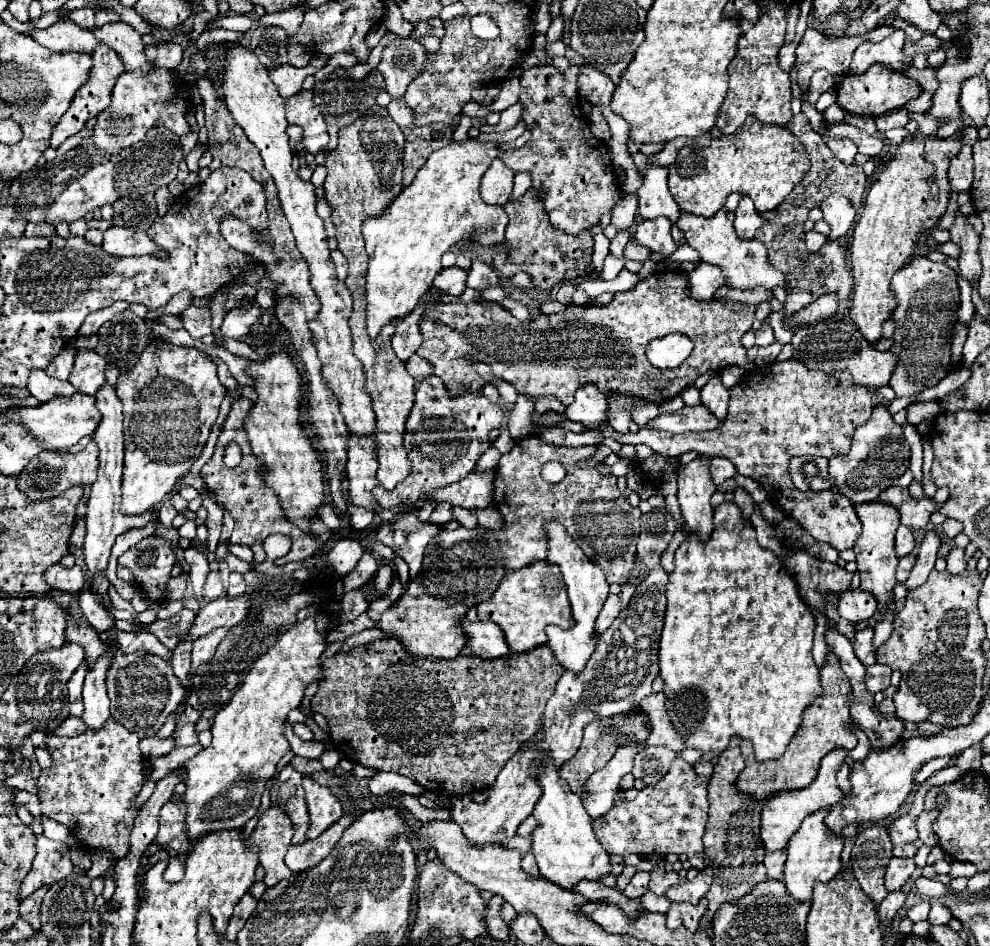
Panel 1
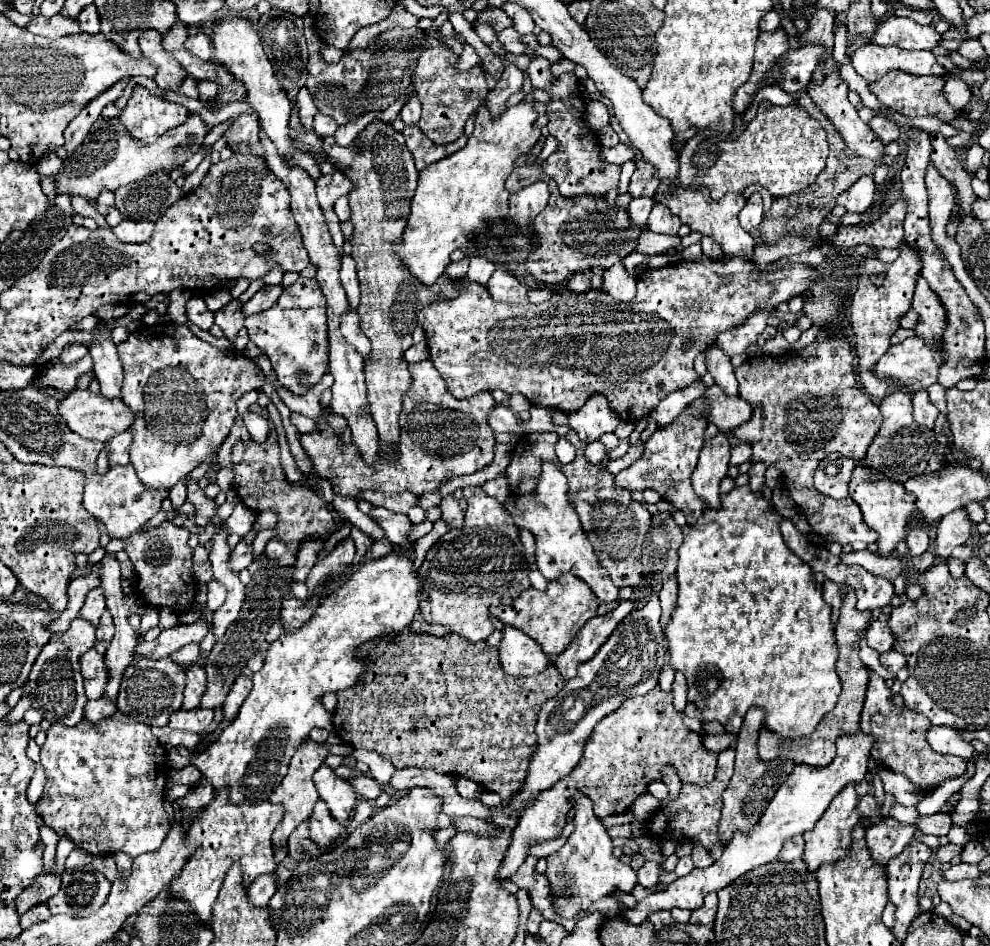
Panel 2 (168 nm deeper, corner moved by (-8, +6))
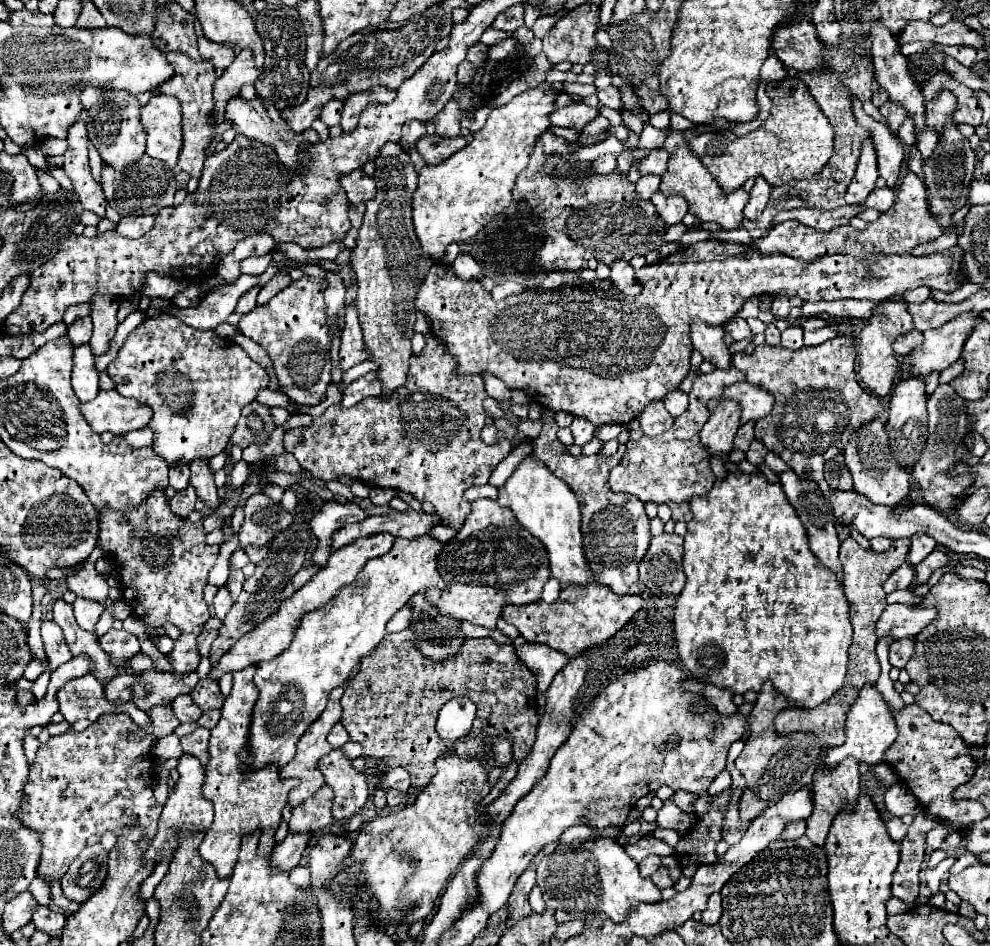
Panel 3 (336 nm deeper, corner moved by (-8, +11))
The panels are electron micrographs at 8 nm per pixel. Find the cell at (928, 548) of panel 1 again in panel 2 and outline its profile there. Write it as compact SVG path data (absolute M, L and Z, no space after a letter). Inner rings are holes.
M965 509L945 515L937 525L937 539L935 539L937 555L945 559L951 557L951 551L959 545L965 545L971 535L973 535L973 521L969 519Z

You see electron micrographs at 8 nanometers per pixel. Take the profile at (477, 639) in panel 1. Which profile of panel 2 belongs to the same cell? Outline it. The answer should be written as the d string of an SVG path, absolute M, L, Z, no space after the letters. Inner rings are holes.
M509 625L503 629L499 655L503 671L509 675L537 675L553 663L553 659L545 655L529 635Z

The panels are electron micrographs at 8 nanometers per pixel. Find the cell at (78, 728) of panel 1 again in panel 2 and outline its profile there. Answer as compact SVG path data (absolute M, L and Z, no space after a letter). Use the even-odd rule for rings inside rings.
M95 699L95 701L87 703L85 719L97 723L97 721L109 717L109 715L115 715L115 713L117 713L117 705L115 703L109 703L107 699Z

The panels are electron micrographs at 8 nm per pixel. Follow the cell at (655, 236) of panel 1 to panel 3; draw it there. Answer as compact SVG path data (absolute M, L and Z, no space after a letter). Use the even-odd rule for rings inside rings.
M655 192L651 196L651 202L655 204L657 214L663 218L667 226L679 224L687 214L687 202L681 196L665 196L661 192Z

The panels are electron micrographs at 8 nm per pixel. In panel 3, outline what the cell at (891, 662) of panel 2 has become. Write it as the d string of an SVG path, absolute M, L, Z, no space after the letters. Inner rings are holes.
M913 638L895 640L889 646L889 662L895 668L903 668L907 664L907 660L911 658L911 654L913 654Z

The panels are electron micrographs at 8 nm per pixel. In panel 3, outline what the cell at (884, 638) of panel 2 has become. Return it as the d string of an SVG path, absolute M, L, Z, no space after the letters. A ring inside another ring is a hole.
M891 604L883 610L877 622L877 638L891 636L893 640L917 636L933 618L937 610L933 608L913 608L905 604Z

